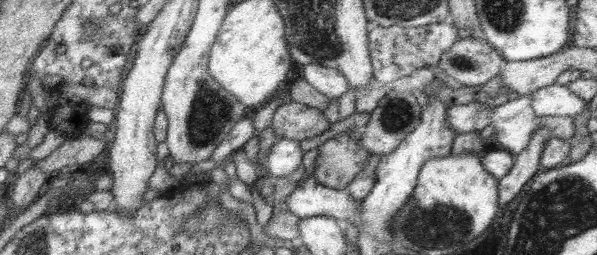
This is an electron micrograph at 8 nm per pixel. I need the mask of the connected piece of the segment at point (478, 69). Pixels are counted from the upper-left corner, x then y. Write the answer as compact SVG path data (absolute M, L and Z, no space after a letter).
M459 38L436 63L463 86L478 86L499 74L507 60L479 38Z

